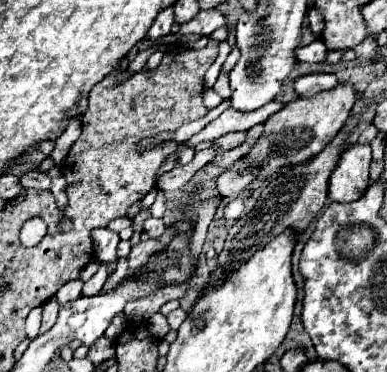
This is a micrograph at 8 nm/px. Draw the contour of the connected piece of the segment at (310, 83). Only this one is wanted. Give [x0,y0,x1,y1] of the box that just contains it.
[294,73,338,97]

